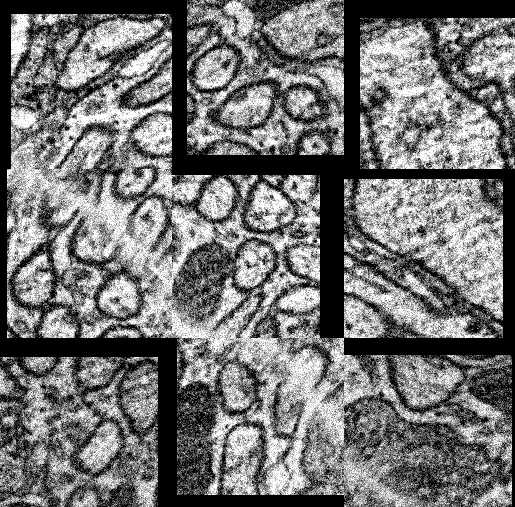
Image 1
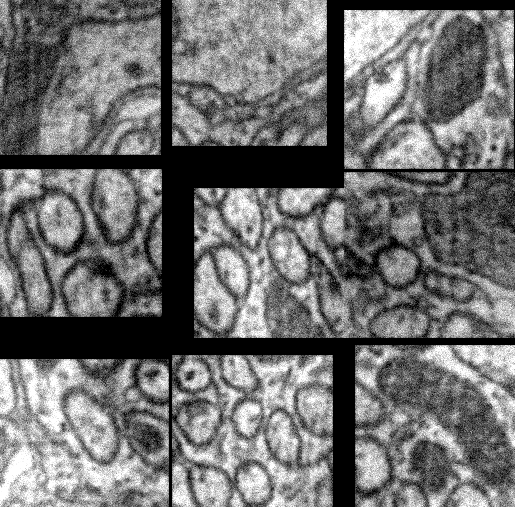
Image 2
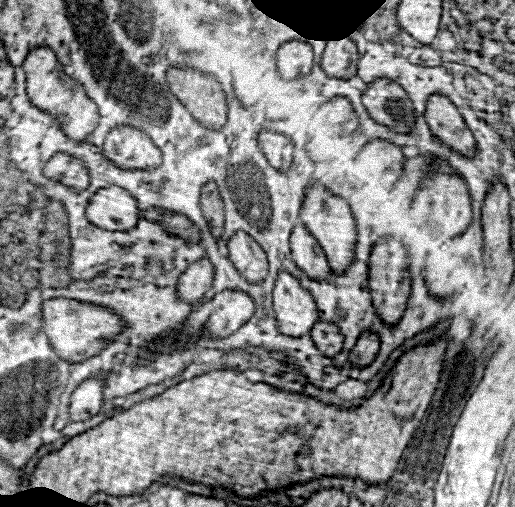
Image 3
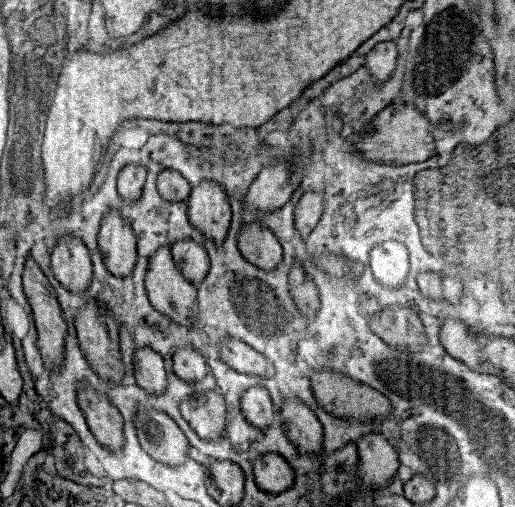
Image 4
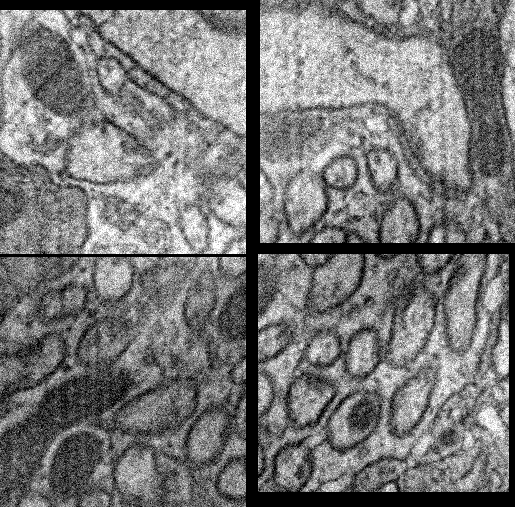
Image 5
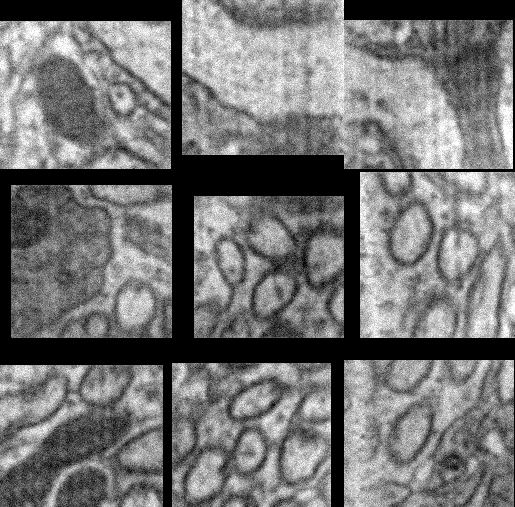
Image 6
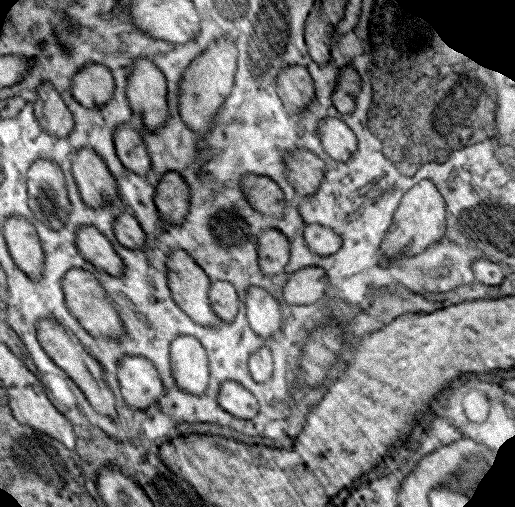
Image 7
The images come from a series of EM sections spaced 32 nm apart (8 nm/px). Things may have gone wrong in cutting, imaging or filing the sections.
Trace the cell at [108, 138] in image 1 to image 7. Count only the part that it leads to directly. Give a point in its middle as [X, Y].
[24, 248]

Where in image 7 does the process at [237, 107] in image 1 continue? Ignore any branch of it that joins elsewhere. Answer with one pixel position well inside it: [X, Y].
[189, 361]

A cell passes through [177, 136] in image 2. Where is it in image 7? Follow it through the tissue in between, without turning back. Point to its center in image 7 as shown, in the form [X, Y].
[259, 366]

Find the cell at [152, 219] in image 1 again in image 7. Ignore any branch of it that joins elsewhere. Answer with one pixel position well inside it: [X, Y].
[129, 236]

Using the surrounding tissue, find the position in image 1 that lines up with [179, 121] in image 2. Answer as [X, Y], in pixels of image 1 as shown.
[333, 147]

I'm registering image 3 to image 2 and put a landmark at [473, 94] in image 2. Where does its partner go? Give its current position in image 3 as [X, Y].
[7, 375]

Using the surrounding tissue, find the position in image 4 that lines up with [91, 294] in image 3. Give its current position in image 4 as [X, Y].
[394, 171]

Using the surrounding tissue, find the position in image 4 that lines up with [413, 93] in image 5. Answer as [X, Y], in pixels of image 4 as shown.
[96, 111]

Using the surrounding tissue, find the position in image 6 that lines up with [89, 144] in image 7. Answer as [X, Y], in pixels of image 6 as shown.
[278, 482]

